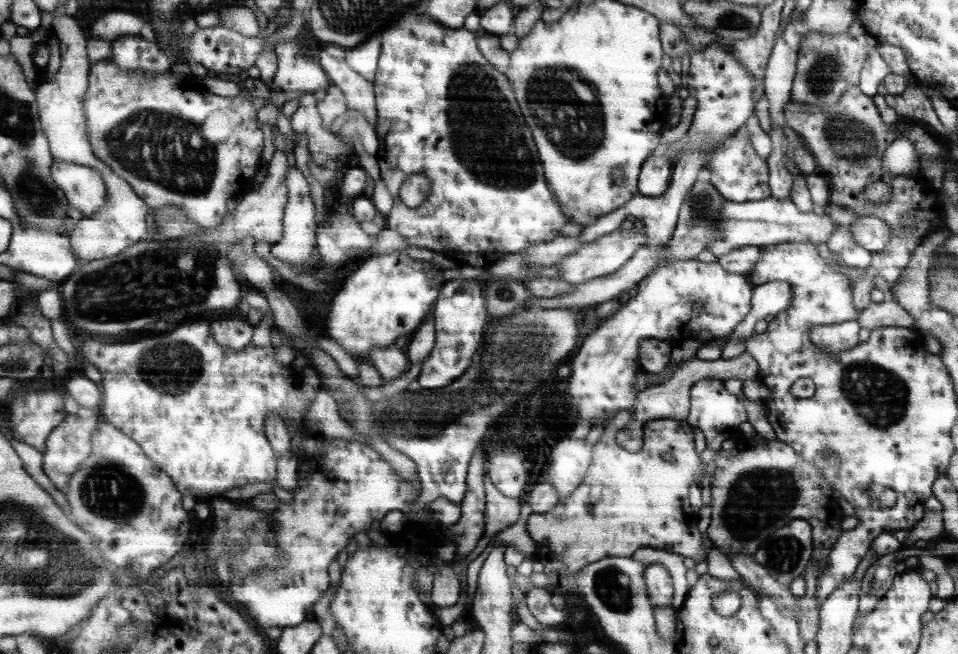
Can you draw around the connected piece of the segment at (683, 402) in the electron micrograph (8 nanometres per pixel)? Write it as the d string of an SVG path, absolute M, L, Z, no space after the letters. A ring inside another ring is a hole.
M741 353L735 358L729 360L717 359L712 361L702 361L692 357L686 361L677 363L667 380L663 384L658 384L647 388L647 390L636 393L635 404L629 408L629 416L633 414L637 422L643 420L657 419L673 419L684 421L688 415L691 400L691 389L693 384L698 380L715 378L721 381L729 380L729 378L737 378L737 380L755 380L757 376L758 366L755 359L751 358L747 353Z

